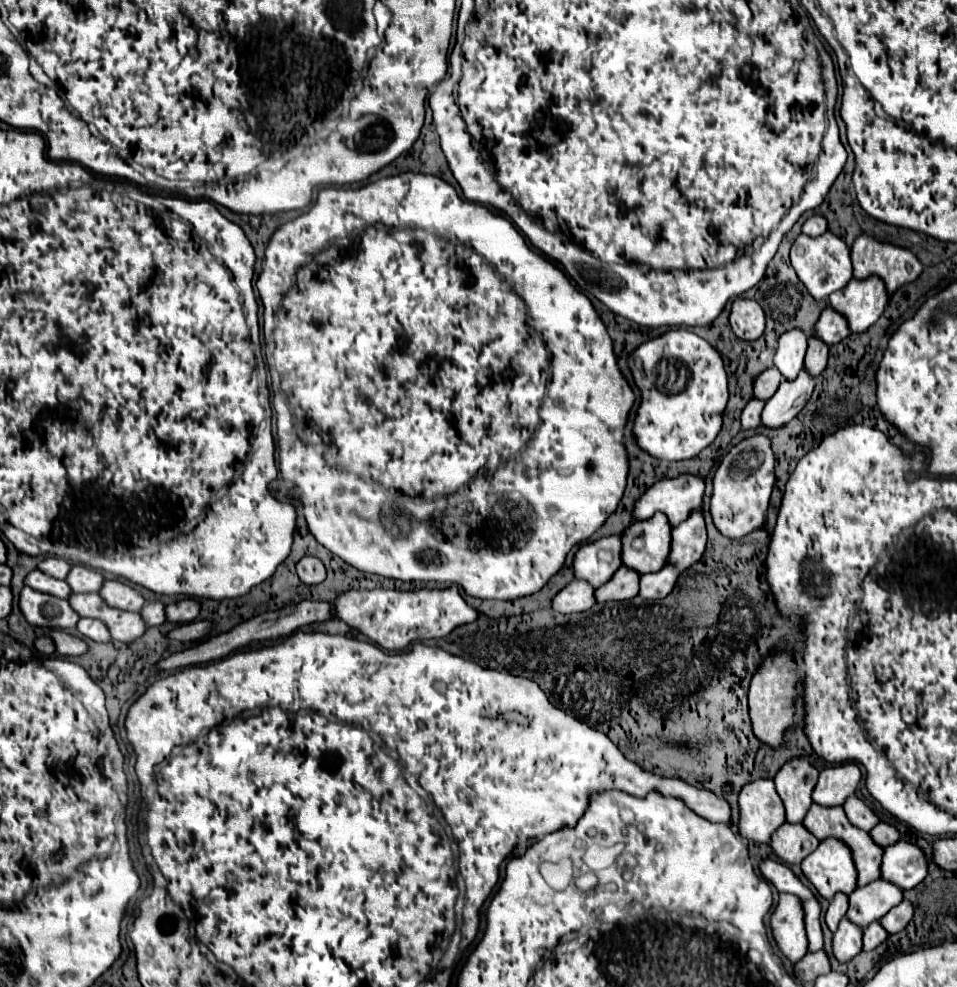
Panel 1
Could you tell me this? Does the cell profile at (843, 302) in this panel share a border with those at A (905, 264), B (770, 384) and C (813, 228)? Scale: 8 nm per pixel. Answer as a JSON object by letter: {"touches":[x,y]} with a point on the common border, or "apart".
{"A":{"touches":[879,277]},"B":"apart","C":"apart"}

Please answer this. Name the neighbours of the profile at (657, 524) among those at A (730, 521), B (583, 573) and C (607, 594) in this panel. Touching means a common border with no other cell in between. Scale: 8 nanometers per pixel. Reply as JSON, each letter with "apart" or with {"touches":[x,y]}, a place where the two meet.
{"A":"apart","B":{"touches":[621,548]},"C":{"touches":[632,568]}}

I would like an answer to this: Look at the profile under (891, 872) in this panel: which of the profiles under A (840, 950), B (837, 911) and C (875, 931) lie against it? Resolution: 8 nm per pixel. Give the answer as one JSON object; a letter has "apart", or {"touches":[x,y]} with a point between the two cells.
{"A":"apart","B":"apart","C":"apart"}

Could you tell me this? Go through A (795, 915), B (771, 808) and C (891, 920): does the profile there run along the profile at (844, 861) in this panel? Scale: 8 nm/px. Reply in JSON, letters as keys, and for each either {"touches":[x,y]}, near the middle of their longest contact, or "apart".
{"A":"apart","B":"apart","C":"apart"}

